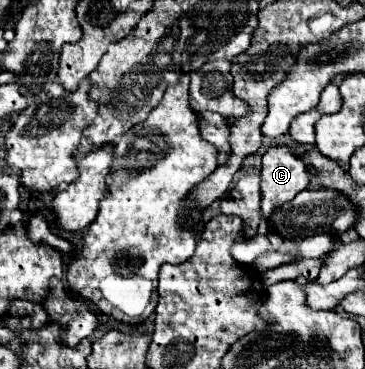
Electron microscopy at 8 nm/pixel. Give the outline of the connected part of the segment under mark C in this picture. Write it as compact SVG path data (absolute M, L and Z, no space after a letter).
M275 146L273 150L275 152L267 148L261 158L261 210L269 226L273 206L293 200L295 194L305 190L309 184L305 164L293 148Z

